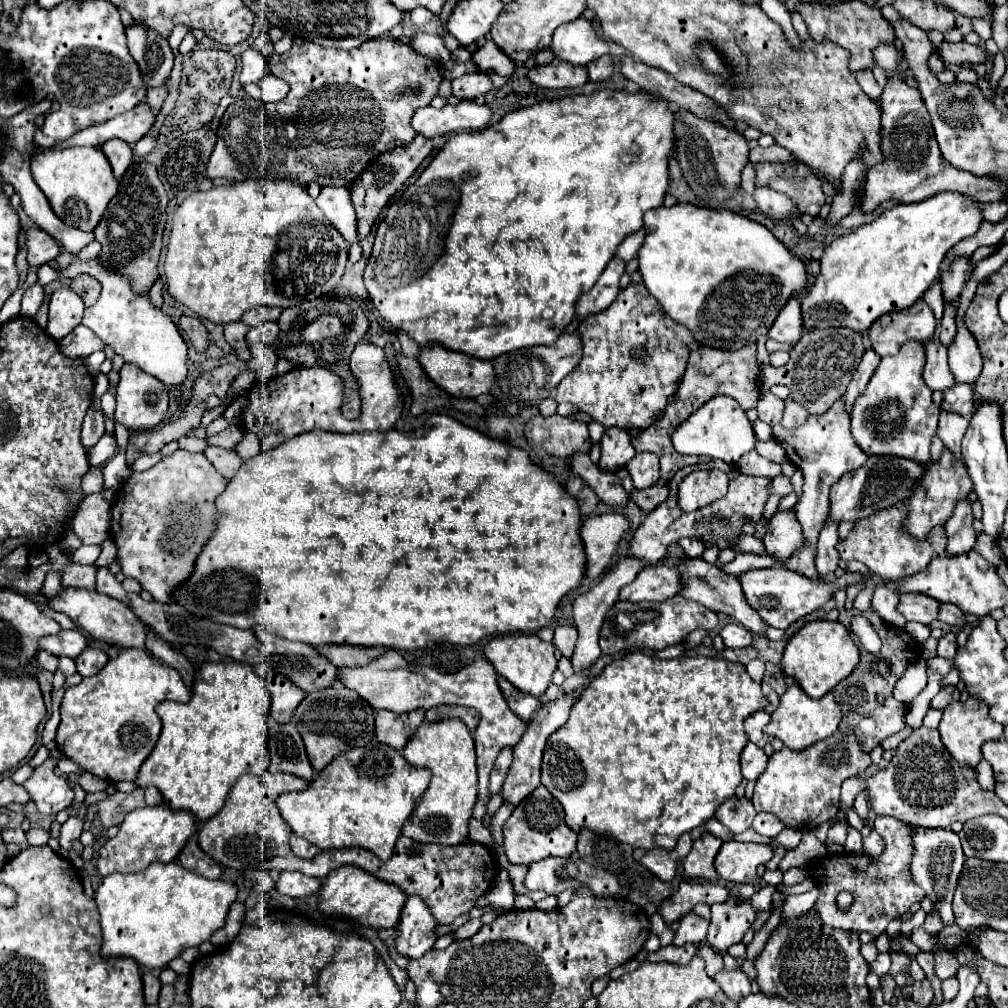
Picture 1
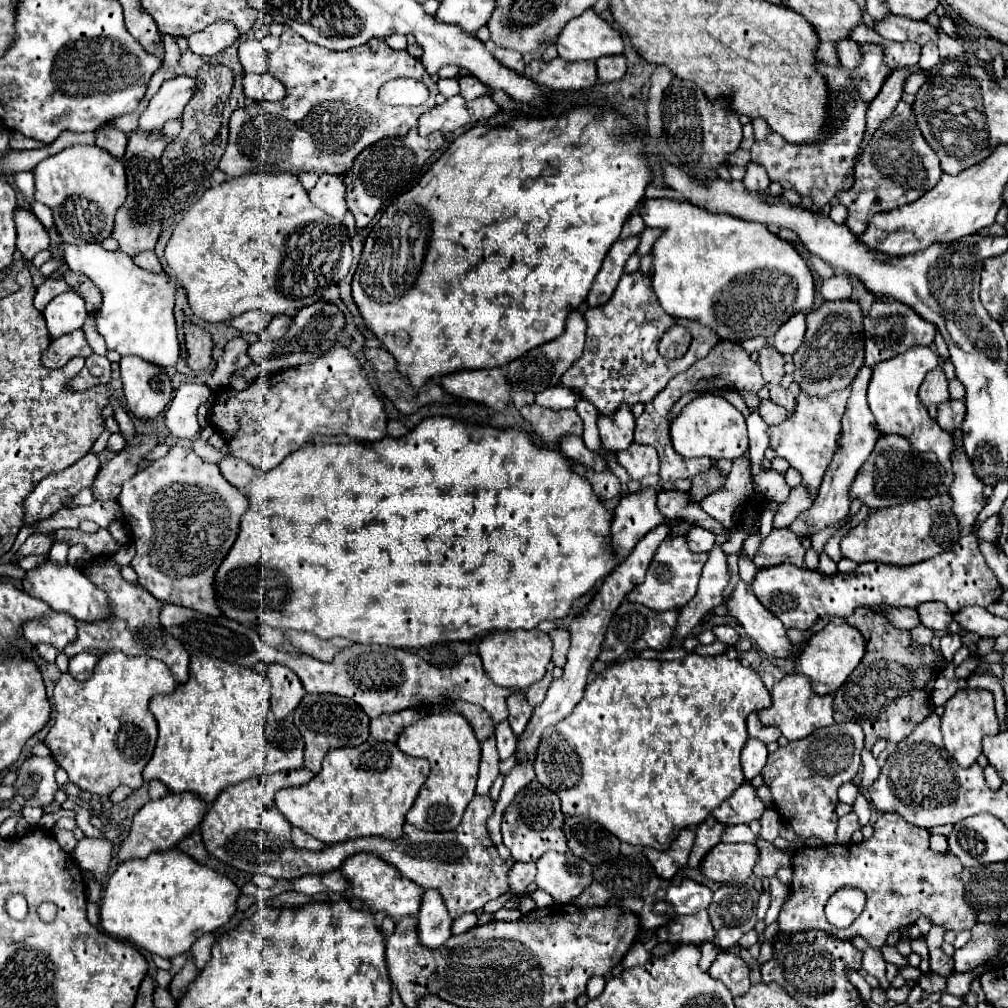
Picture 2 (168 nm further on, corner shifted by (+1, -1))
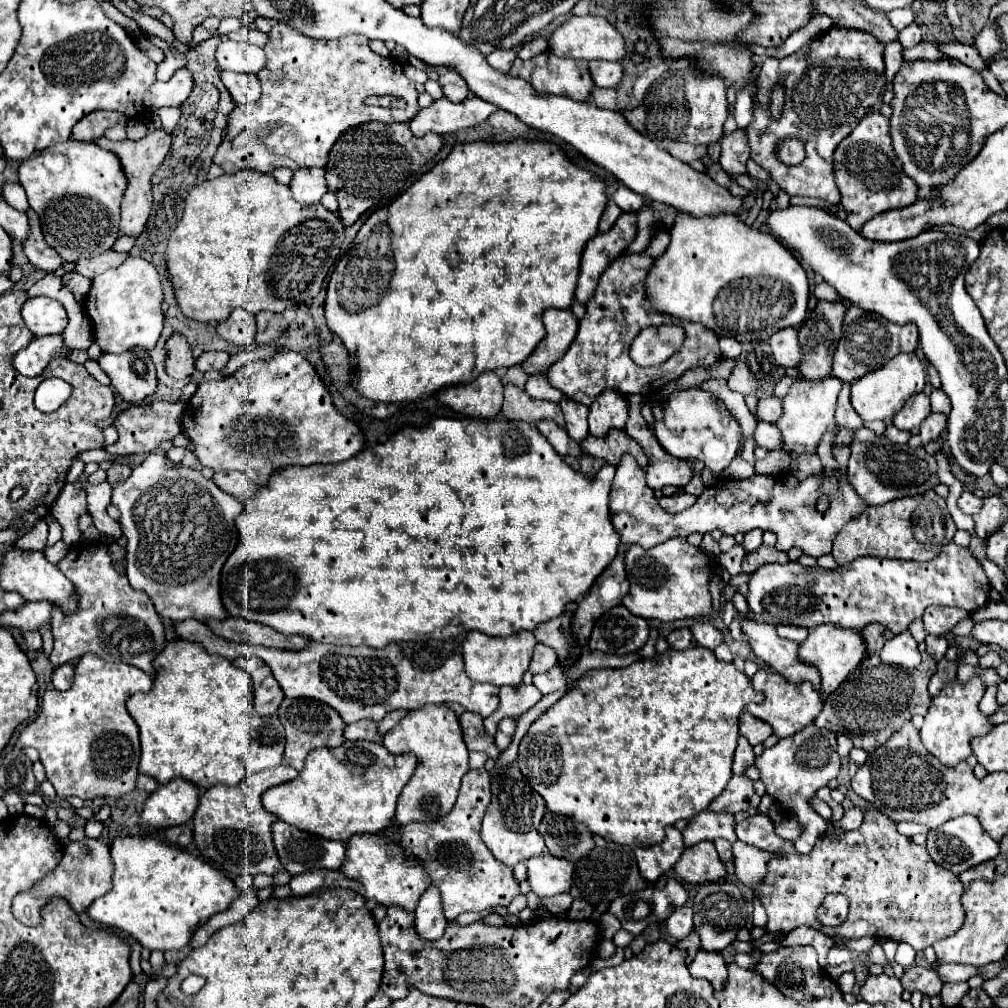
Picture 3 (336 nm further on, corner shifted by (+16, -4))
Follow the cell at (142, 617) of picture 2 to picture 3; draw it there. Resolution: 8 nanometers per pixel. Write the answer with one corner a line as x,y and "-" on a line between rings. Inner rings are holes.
102,542
74,544
70,546
66,558
58,562
58,568
76,586
76,592
80,596
80,610
76,614
64,616
58,608
54,608
50,624
54,636
54,650
50,654
50,662
54,666
60,666
88,652
98,654
104,660
122,660
124,644
126,664
132,664
146,674
156,674
152,660
154,656
158,656
158,652
164,650
164,624
154,610
148,594
130,588
126,574
118,574
112,568
106,546

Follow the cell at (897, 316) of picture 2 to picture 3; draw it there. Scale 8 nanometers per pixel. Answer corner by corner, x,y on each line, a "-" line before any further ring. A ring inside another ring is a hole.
850,306
846,310
842,332
844,334
836,346
836,354
832,362
832,376
844,382
854,382
856,378
862,378
866,372
882,368
890,358
894,358
900,352
914,352
918,344
918,328
914,324
898,326
888,320
882,320
878,314
864,312
858,306

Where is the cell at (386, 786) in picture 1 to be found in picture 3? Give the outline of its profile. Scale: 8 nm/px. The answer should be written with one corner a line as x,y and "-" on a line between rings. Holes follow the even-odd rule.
344,742
338,748
318,748
308,754
304,770
298,778
274,786
262,794
264,808
274,814
278,820
292,824
304,832
312,832
326,840
350,840
356,834
380,834
384,832
394,818
396,802
402,788
408,784
416,768
414,754
388,754
386,748
378,742

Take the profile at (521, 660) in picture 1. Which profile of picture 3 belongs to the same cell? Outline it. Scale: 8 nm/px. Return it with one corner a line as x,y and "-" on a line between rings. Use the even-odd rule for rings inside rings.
528,630
516,632
508,638
492,638
492,636
484,636
482,632
470,632
462,644
466,674
474,682
490,682
496,686
502,686
502,684
516,686
522,682
522,676
530,666
534,646
536,646
534,634

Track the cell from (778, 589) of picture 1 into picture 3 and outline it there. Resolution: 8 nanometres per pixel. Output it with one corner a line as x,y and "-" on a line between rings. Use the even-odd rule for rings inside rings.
952,542
930,562
865,556
836,570
804,568
798,562
784,566
766,564
752,574
746,600
758,622
774,626
792,624
814,628
830,622
834,626
860,630
866,624
880,622
894,634
900,634
932,604
956,606
968,612
982,608
990,600
990,584
972,552

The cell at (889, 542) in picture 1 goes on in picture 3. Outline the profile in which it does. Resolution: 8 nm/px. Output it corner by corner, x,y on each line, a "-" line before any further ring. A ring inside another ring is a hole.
928,490
920,496
892,500
882,506
866,506
862,516
850,520
836,536
832,556
838,566
844,566
860,556
896,558
896,560
932,560
946,544
952,542
956,524
948,514
944,498

